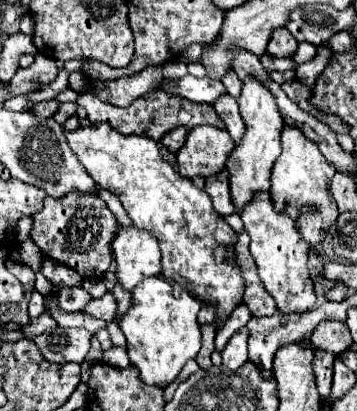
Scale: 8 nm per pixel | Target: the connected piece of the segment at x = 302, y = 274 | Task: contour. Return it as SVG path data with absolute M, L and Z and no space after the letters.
M258 192L240 216L244 220L244 230L250 236L250 254L256 260L258 274L266 284L266 290L276 300L278 312L288 314L310 310L316 304L312 276L306 266L310 248L306 246L306 240L300 238L298 222L292 216L286 216L286 212L276 212L270 192Z

